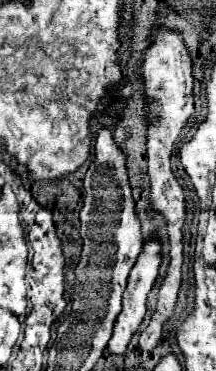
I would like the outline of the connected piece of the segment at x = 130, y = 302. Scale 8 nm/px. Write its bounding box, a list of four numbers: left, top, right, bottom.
[107,237,161,355]

